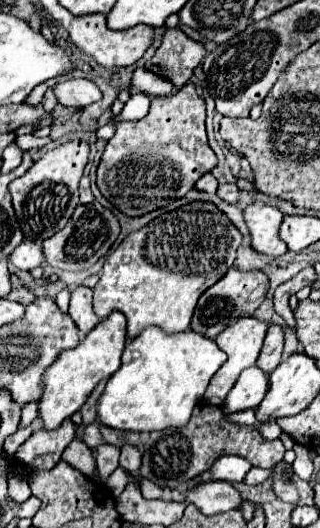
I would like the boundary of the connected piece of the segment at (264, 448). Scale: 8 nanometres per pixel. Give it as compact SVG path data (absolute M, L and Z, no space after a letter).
M197 405L187 427L155 431L149 435L149 443L147 443L147 451L143 453L143 467L139 471L139 477L155 481L159 487L175 489L179 485L185 485L189 479L201 475L203 471L207 471L223 455L241 455L253 467L271 469L283 459L285 447L279 439L267 441L253 427L231 423L229 419L223 417L219 407Z

